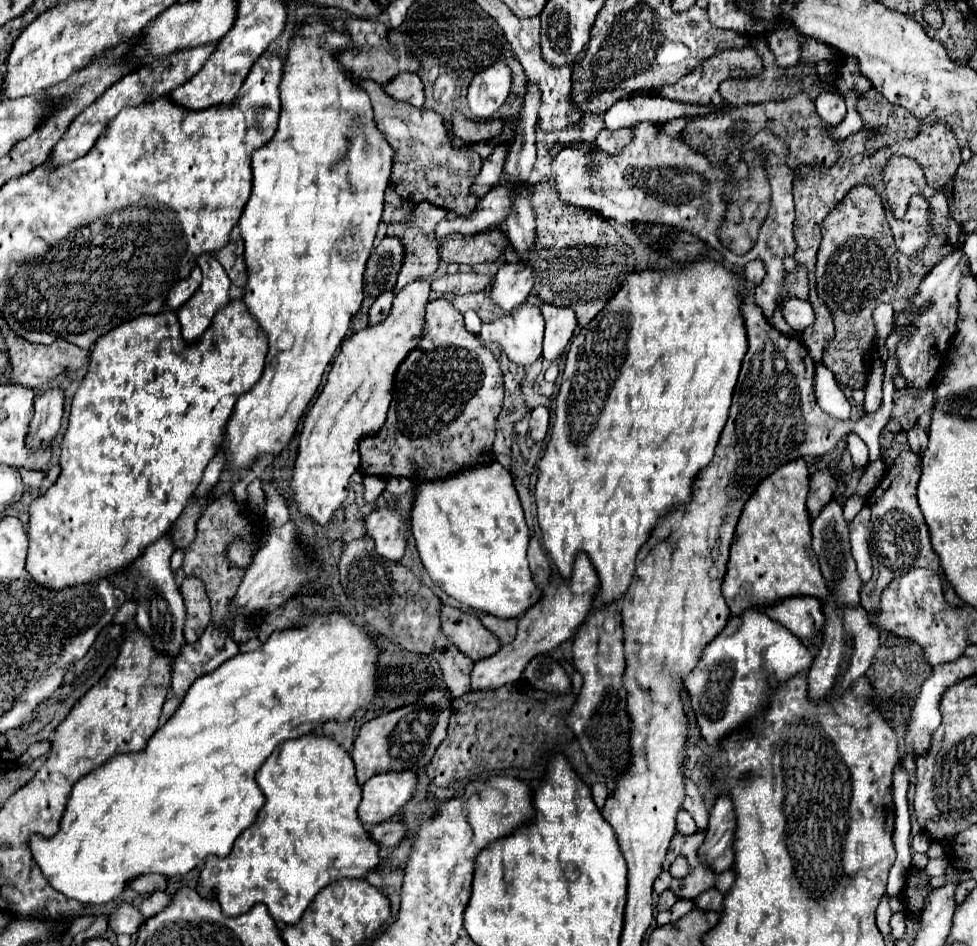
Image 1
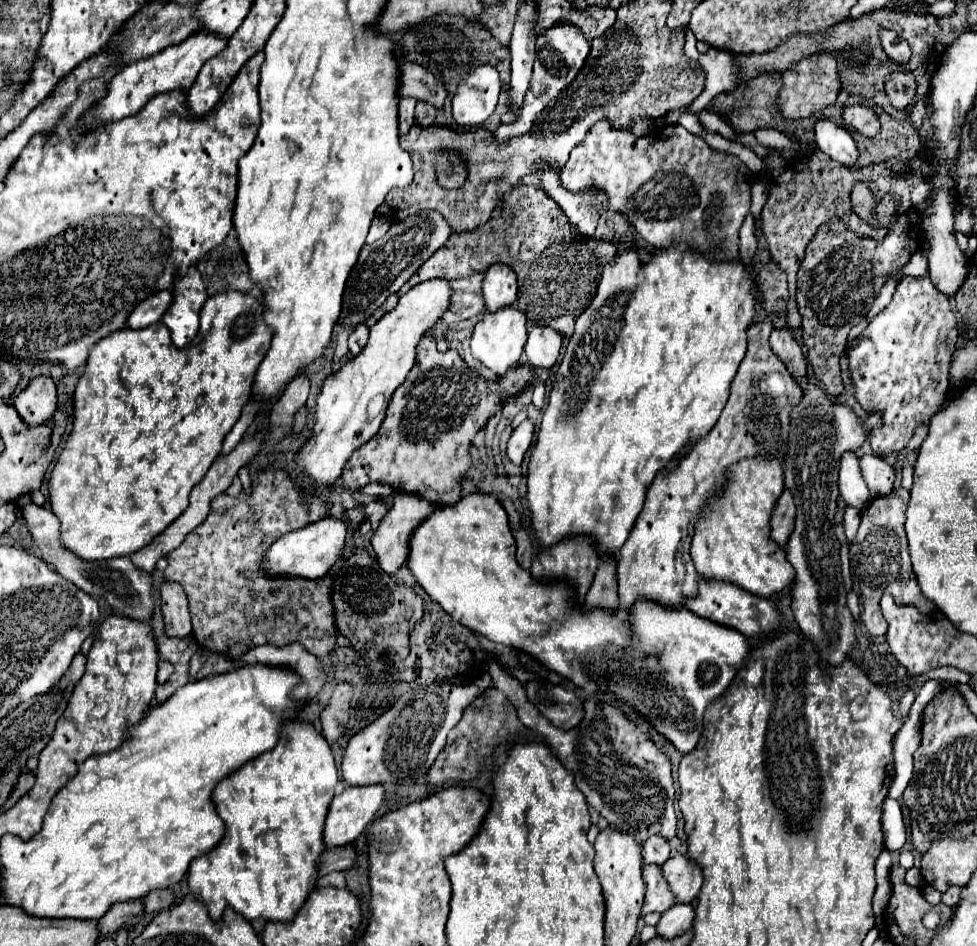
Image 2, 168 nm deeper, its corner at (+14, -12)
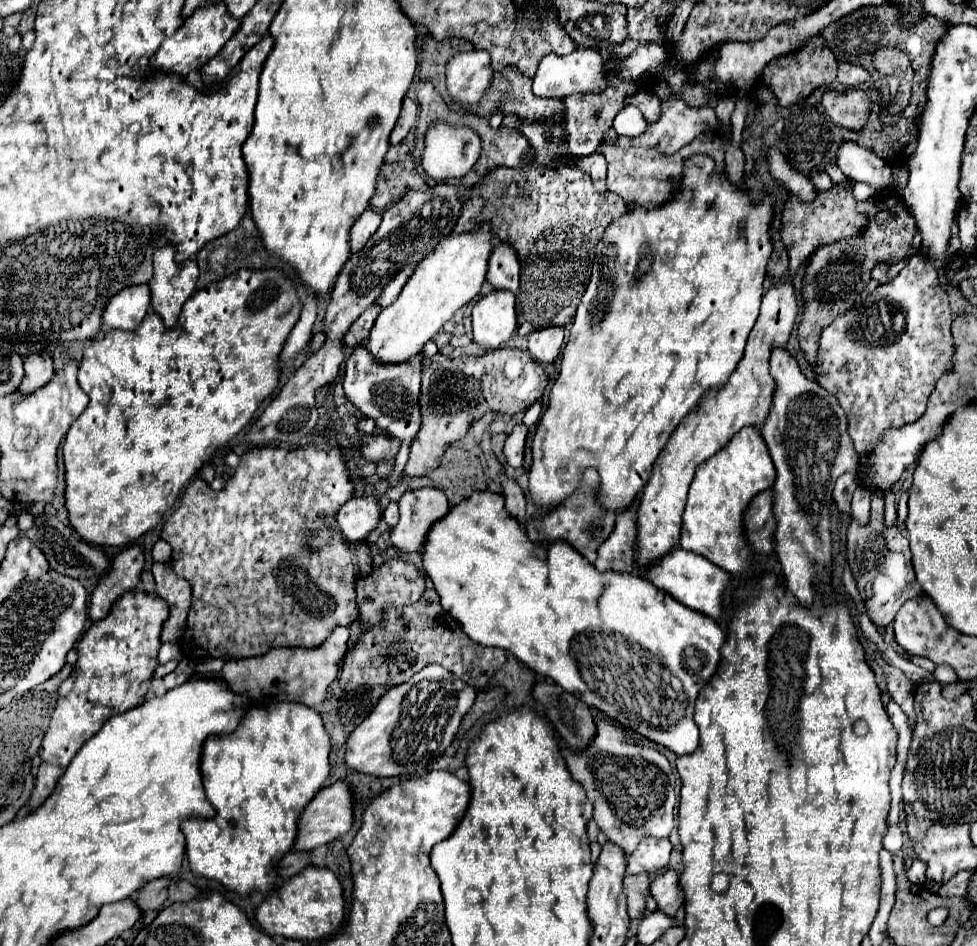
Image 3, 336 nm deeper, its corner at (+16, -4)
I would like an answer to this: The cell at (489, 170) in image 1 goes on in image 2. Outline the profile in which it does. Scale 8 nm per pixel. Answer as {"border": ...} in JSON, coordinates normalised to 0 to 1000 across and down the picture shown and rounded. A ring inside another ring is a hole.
{"border":[[[571,24],[559,35],[551,37],[549,41],[549,64],[547,64],[547,79],[542,84],[542,94],[538,96],[538,107],[534,111],[534,119],[530,130],[524,132],[512,131],[506,138],[506,145],[510,149],[522,147],[526,143],[536,143],[542,138],[542,132],[547,130],[547,124],[559,115],[559,111],[575,96],[579,94],[588,81],[594,77],[600,60],[604,58],[604,45],[598,41],[596,33],[590,26],[583,24]]]}

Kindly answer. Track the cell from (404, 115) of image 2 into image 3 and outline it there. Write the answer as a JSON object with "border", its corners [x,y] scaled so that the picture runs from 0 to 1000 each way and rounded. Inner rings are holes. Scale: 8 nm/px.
{"border":[[[416,103],[414,109],[411,109],[411,119],[409,119],[409,126],[405,130],[405,136],[401,138],[399,151],[407,153],[418,143],[418,138],[424,134],[426,126],[428,126],[428,113],[426,113],[426,109],[422,105]]]}

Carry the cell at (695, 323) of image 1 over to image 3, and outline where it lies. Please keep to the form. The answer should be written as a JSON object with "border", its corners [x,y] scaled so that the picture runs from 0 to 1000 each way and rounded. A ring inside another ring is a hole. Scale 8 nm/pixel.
{"border":[[[708,164],[702,168],[700,174],[700,191],[698,191],[698,202],[696,208],[688,208],[684,217],[669,221],[667,225],[643,225],[635,229],[635,234],[628,234],[614,257],[610,259],[610,274],[606,280],[606,293],[600,303],[600,310],[594,316],[594,322],[590,327],[590,335],[583,348],[583,358],[575,371],[575,384],[573,384],[573,394],[563,411],[563,426],[559,437],[555,439],[551,447],[551,456],[547,458],[545,464],[545,494],[542,494],[542,523],[549,536],[553,538],[567,538],[575,530],[579,530],[590,517],[594,517],[594,508],[598,504],[598,498],[602,494],[608,494],[614,502],[614,515],[610,521],[610,532],[618,536],[620,540],[626,542],[637,542],[641,540],[661,513],[667,492],[673,483],[673,479],[680,475],[682,466],[690,458],[690,453],[698,447],[698,443],[708,437],[708,432],[714,430],[714,424],[719,424],[727,413],[735,413],[743,407],[745,399],[753,390],[755,382],[759,379],[762,365],[766,358],[766,352],[770,350],[776,327],[778,327],[778,316],[780,316],[780,299],[784,293],[784,278],[790,267],[790,255],[786,248],[786,240],[792,227],[792,212],[790,210],[780,210],[776,215],[770,215],[766,206],[755,204],[755,200],[745,191],[745,187],[737,187],[731,179],[731,170],[723,164]],[[739,215],[737,227],[725,227],[727,217]]]}

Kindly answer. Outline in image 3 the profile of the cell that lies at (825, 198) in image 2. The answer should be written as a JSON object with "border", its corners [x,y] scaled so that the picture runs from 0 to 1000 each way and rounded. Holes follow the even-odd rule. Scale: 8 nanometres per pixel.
{"border":[[[854,196],[847,202],[837,202],[835,210],[829,215],[819,212],[815,206],[807,204],[802,212],[802,223],[800,223],[800,238],[798,238],[798,253],[805,261],[805,267],[809,272],[809,282],[807,282],[807,295],[813,293],[813,289],[819,284],[819,280],[827,274],[827,270],[843,257],[854,257],[858,253],[874,251],[882,246],[886,240],[886,225],[878,221],[880,212],[874,210],[872,200]]]}

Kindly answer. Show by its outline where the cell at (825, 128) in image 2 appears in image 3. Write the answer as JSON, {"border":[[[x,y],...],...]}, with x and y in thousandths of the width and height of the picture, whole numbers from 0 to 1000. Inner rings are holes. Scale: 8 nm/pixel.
{"border":[[[874,149],[860,151],[856,162],[856,174],[866,187],[876,193],[882,191],[893,198],[911,196],[911,174]]]}

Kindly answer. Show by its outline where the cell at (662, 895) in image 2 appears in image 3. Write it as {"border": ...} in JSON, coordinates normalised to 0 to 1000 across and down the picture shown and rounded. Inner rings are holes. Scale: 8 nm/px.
{"border":[[[663,923],[641,925],[639,940],[641,940],[641,948],[643,948],[645,971],[655,971],[661,961],[661,948],[665,946],[665,925]]]}

